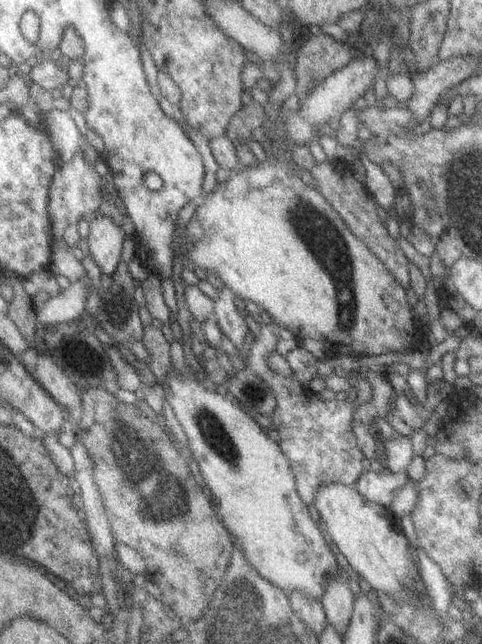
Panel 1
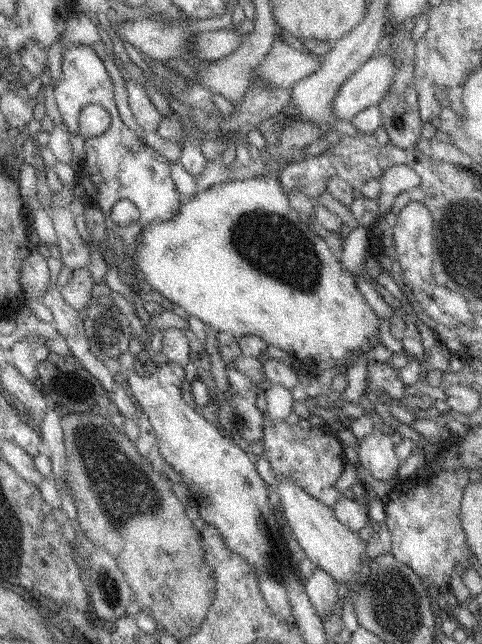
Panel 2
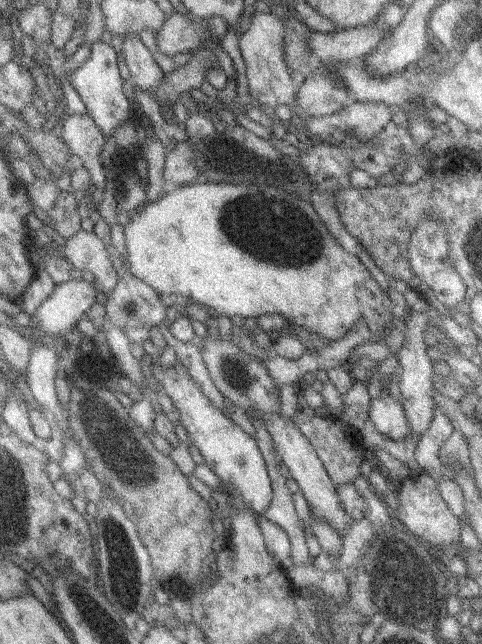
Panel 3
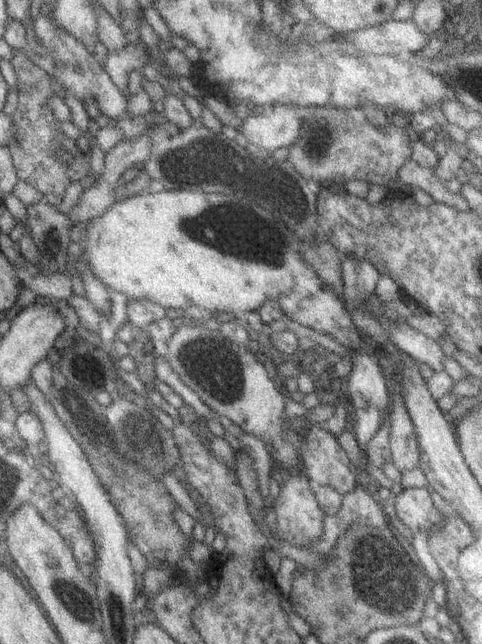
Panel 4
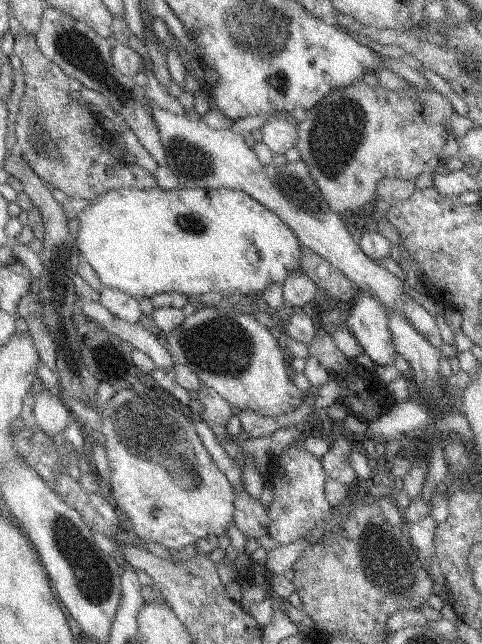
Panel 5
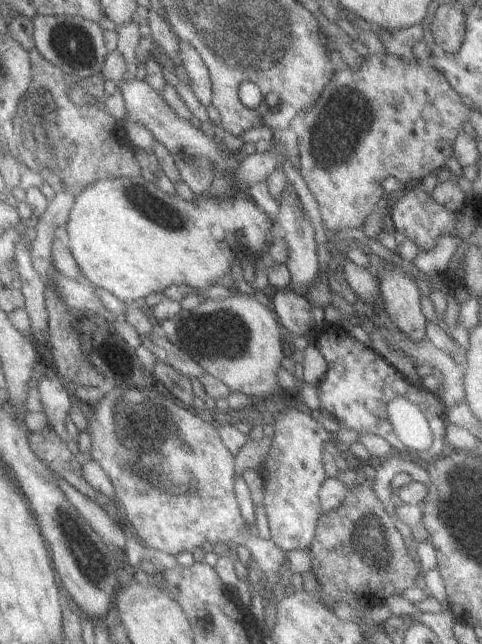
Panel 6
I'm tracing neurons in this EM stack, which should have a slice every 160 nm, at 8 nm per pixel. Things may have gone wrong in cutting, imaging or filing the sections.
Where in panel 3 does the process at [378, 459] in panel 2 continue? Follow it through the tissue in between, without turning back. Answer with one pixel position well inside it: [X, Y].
[386, 416]

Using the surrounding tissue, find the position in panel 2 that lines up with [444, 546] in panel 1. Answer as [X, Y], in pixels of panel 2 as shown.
[433, 572]

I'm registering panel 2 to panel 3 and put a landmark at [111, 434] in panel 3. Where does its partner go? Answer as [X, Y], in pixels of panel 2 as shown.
[97, 447]

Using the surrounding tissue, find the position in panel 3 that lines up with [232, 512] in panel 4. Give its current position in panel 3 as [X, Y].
[244, 507]

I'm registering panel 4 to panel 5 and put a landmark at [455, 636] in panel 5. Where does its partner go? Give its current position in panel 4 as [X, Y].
[444, 639]

